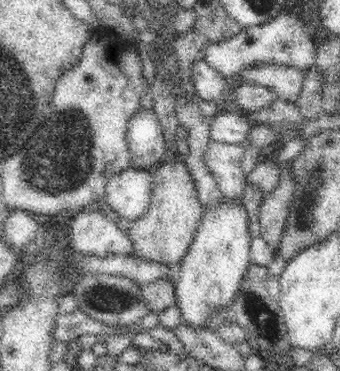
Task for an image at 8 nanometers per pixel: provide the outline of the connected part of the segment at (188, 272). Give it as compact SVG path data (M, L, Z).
M223 197L203 210L196 227L195 237L188 252L180 261L181 271L179 281L175 283L176 305L180 307L186 320L185 325L199 326L205 321L207 314L213 309L229 305L238 292L243 276L251 263L251 229L249 228L249 215L247 208L241 200L227 200Z

